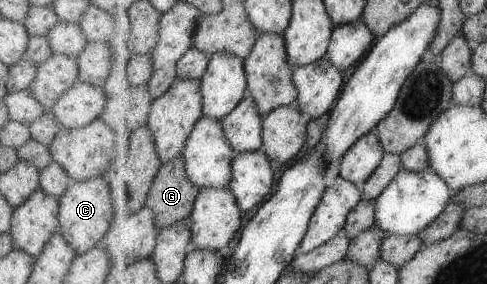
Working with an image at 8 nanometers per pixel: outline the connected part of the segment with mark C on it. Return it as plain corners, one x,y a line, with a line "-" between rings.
96,176
84,181
72,181
58,196
57,232
69,243
75,254
93,248
108,229
110,220
115,216
109,187
103,177

